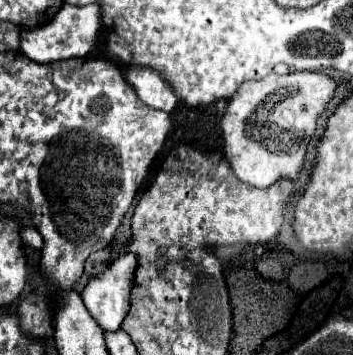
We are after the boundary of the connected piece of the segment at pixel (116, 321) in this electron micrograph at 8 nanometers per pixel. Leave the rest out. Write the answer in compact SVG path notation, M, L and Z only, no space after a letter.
M123 255L115 259L101 277L89 279L89 283L83 289L83 301L87 311L93 315L93 319L101 325L103 331L117 331L129 311L129 295L133 287L133 277L137 269L137 257L135 255Z

